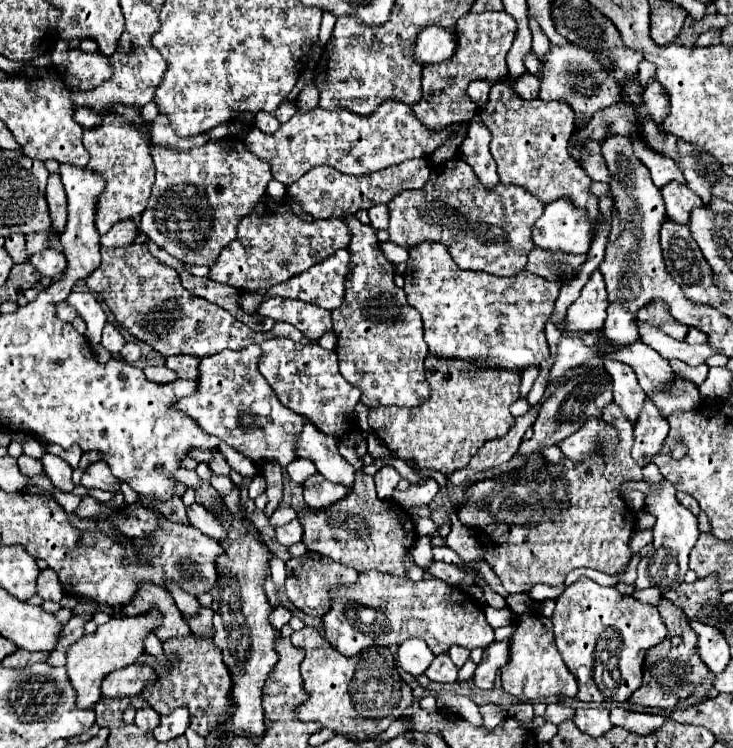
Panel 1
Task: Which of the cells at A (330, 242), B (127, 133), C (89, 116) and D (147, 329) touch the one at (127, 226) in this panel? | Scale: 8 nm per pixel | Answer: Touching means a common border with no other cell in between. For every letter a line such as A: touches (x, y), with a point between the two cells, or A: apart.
A: apart
B: touches (118, 223)
C: apart
D: touches (117, 246)

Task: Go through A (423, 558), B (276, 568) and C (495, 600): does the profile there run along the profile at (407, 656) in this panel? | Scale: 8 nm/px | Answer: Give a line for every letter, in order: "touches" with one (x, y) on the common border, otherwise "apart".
A: apart
B: apart
C: apart

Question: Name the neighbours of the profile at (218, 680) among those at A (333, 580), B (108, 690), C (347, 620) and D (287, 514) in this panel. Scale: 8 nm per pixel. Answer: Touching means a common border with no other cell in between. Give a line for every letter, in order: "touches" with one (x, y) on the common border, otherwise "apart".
A: apart
B: touches (154, 670)
C: apart
D: apart

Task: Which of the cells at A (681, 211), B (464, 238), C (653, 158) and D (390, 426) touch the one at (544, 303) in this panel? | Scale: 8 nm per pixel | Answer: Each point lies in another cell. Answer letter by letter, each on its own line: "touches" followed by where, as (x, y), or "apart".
A: apart
B: touches (462, 267)
C: apart
D: touches (474, 360)

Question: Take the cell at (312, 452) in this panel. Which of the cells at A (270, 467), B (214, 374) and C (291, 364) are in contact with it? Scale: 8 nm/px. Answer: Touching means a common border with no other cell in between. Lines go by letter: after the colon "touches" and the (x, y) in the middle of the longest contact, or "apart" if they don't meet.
A: apart
B: touches (297, 438)
C: touches (319, 430)

